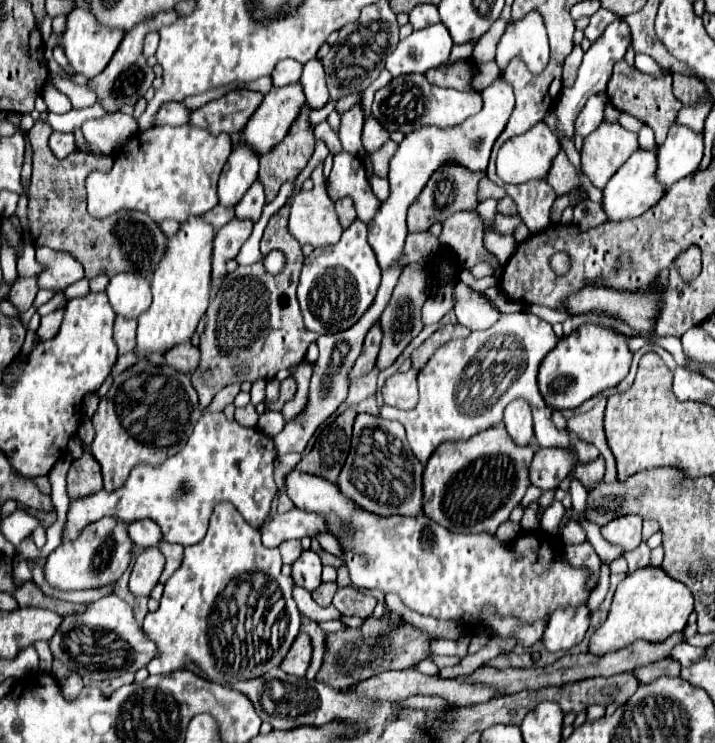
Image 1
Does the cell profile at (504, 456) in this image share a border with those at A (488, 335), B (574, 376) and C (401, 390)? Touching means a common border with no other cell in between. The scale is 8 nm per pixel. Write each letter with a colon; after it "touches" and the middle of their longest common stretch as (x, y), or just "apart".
A: touches (460, 440)
B: apart
C: apart

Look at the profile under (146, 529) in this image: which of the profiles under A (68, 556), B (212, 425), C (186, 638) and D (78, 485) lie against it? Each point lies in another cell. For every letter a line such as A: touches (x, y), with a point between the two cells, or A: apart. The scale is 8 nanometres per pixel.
A: touches (128, 535)
B: touches (153, 521)
C: apart
D: apart

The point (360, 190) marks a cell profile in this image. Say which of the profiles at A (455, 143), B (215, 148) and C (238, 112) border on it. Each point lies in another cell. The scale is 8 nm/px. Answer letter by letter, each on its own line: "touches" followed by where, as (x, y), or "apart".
A: touches (376, 213)
B: apart
C: apart

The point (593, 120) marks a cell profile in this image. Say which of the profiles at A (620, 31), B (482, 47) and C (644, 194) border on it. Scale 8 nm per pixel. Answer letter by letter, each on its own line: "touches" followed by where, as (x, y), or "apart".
A: touches (579, 112)
B: apart
C: apart

